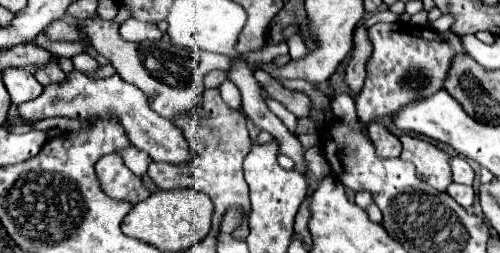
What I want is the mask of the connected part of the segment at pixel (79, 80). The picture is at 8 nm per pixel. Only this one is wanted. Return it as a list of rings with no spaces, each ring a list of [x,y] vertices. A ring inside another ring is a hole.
[[[72,70],[66,74],[66,80],[54,82],[44,86],[42,94],[36,100],[22,102],[20,106],[22,116],[28,120],[42,120],[50,116],[66,116],[66,118],[78,118],[78,120],[118,120],[118,124],[124,128],[126,138],[132,146],[146,152],[152,162],[166,162],[166,164],[190,164],[194,160],[194,154],[190,150],[190,144],[186,142],[182,130],[172,124],[170,120],[158,116],[150,106],[138,88],[132,84],[126,84],[120,80],[120,76],[112,78],[90,78],[86,74],[80,74],[78,70]]]

